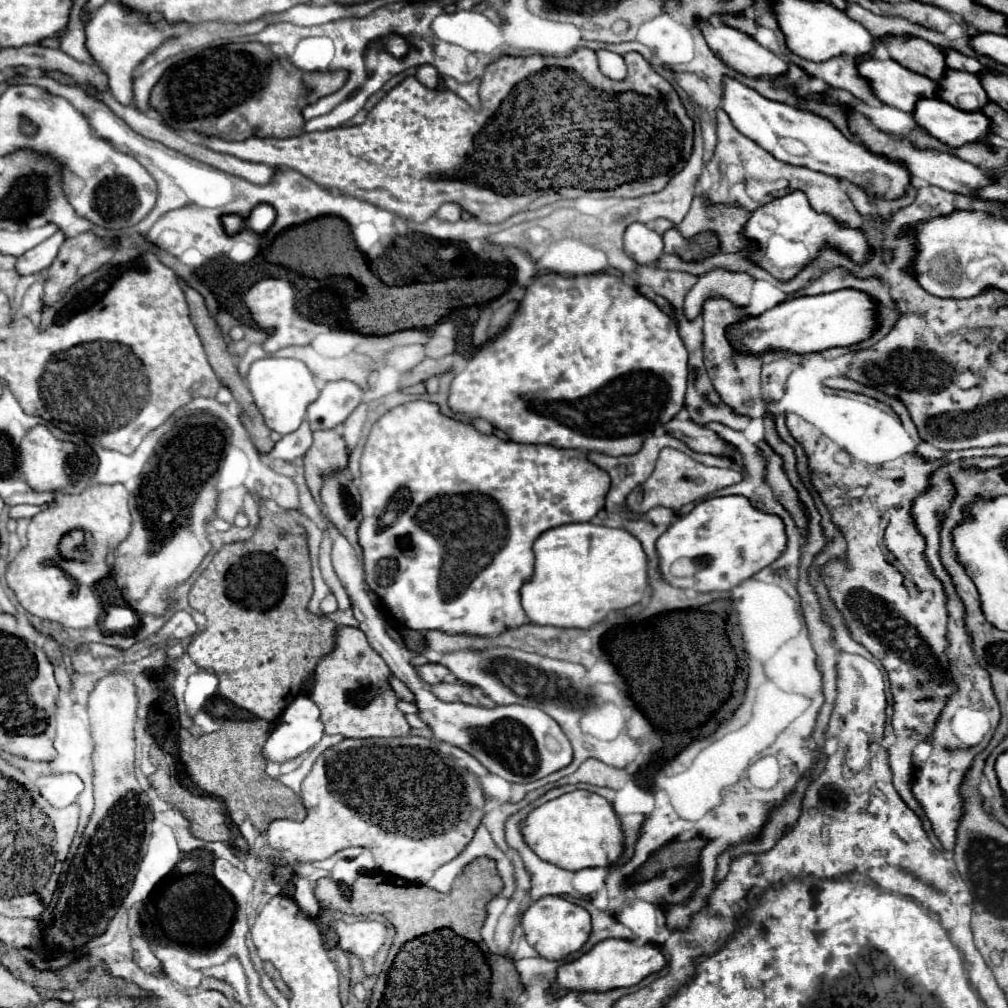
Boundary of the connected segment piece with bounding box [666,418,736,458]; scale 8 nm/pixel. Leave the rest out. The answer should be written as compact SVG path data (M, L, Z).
M670 420L666 424L666 430L680 438L682 442L686 442L694 452L702 452L702 454L714 454L714 456L722 456L722 458L734 458L736 448L732 444L728 444L726 440L722 440L714 430L700 426L692 420Z

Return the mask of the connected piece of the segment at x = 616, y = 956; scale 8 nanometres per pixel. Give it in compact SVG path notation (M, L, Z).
M602 940L590 952L582 954L574 962L562 964L558 968L558 976L554 982L554 990L612 990L622 986L634 986L642 982L646 976L660 972L666 966L666 958L662 950L652 942L636 942L636 940Z

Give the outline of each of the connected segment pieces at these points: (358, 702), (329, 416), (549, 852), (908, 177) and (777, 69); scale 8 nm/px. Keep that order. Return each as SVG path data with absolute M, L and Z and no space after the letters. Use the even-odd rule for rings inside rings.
M336 626L334 650L318 660L310 688L310 698L322 714L324 732L344 738L394 738L410 734L410 724L398 708L400 698L390 686L390 678L388 664L370 646L360 628Z
M348 380L328 382L318 400L310 404L308 422L312 430L328 430L340 426L358 404L364 402L364 390Z
M574 790L570 794L564 794L556 800L550 800L542 804L540 808L532 810L528 818L524 820L524 838L528 846L546 862L554 862L556 866L562 866L564 870L584 870L584 868L608 868L616 864L624 854L622 844L622 824L616 816L612 804L604 800L602 796L588 792L588 790Z
M734 78L724 80L722 108L728 112L732 124L744 136L752 138L758 146L762 146L774 158L778 158L786 164L806 166L810 170L818 170L818 172L836 176L840 180L848 180L856 186L866 188L866 192L870 196L884 198L884 200L902 198L908 192L908 188L912 186L912 174L902 162L890 160L882 154L874 154L864 144L846 138L830 120L826 120L814 112L796 108L796 106L768 100L768 98L760 96L756 90L740 84ZM882 176L888 180L888 186L884 186Z
M698 22L698 26L702 28L704 32L704 38L710 46L710 50L732 70L736 70L738 74L742 76L750 76L750 78L780 78L784 74L788 74L788 64L784 60L780 60L776 54L768 52L766 48L762 48L758 42L754 42L754 38L734 30L734 28L728 28L720 22Z

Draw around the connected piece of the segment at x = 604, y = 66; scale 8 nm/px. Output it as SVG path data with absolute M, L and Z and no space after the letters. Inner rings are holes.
M598 50L596 56L598 56L600 72L606 78L612 78L612 80L624 80L626 78L626 64L624 64L624 58L620 54L610 52L610 50Z

